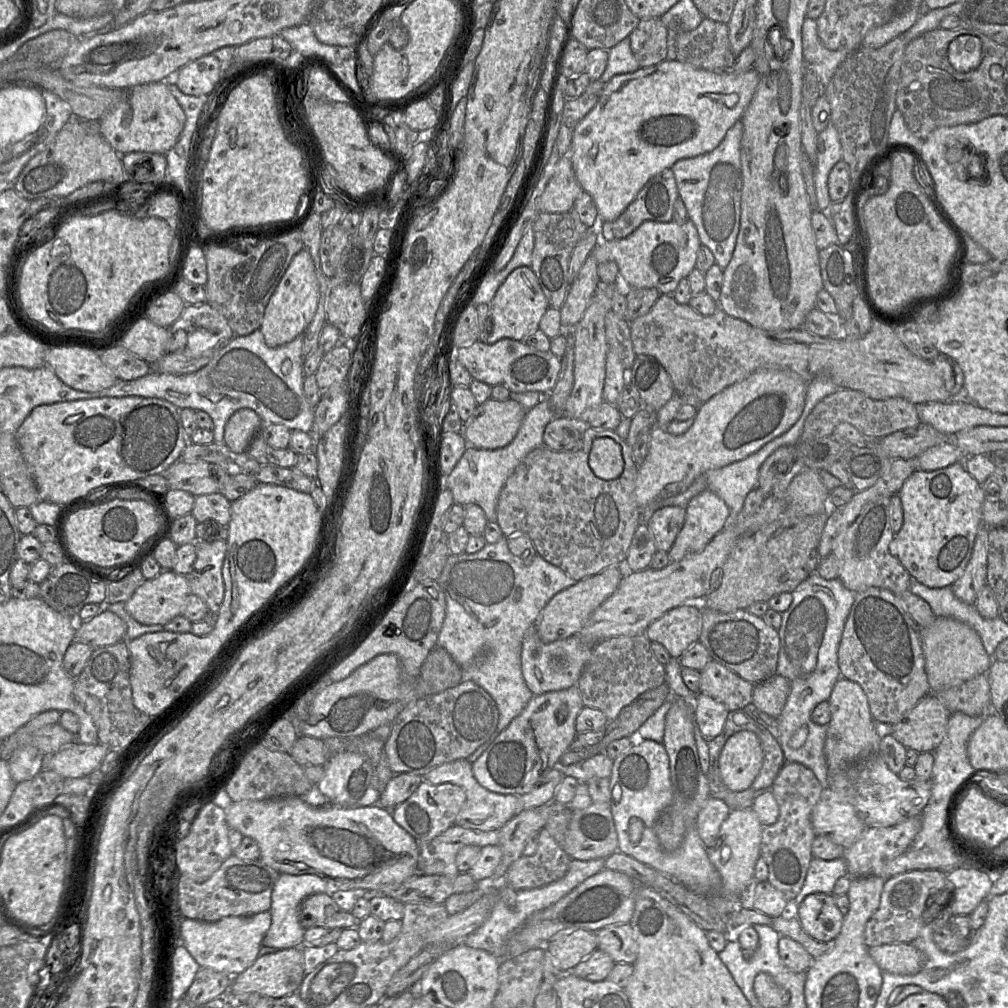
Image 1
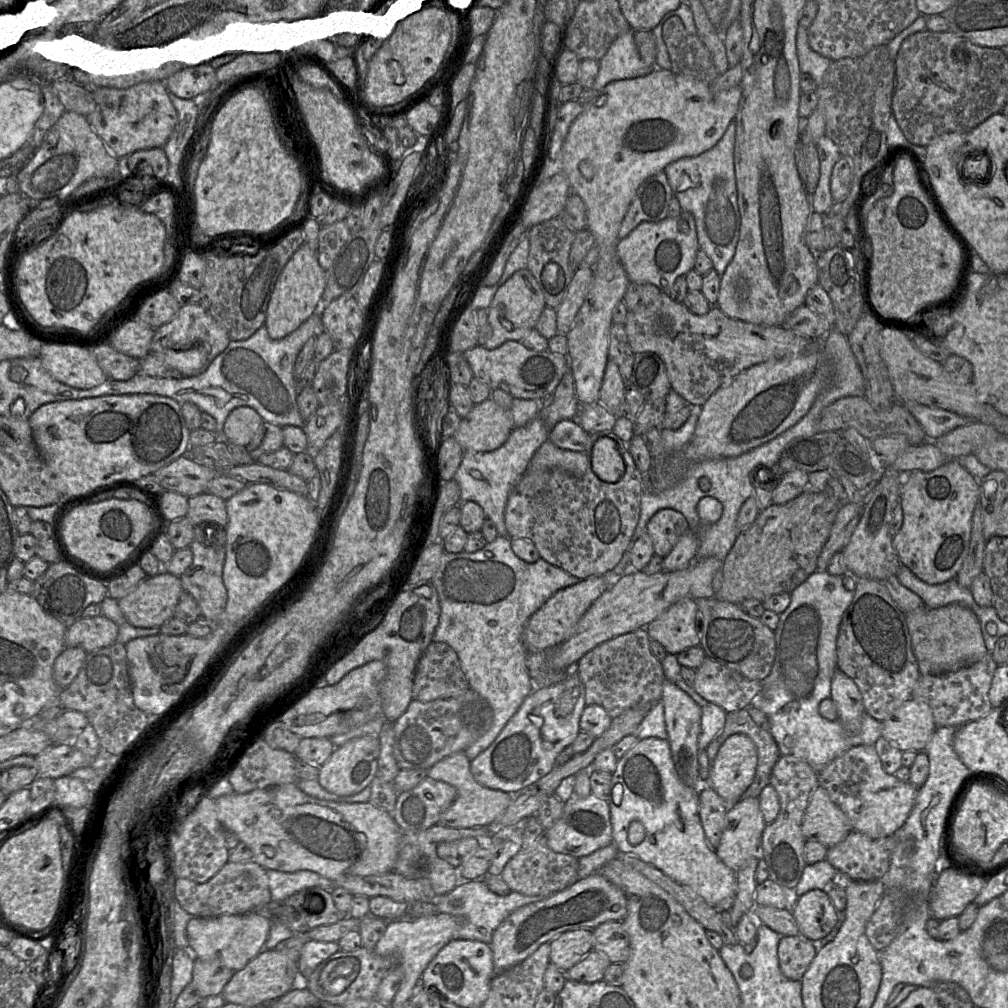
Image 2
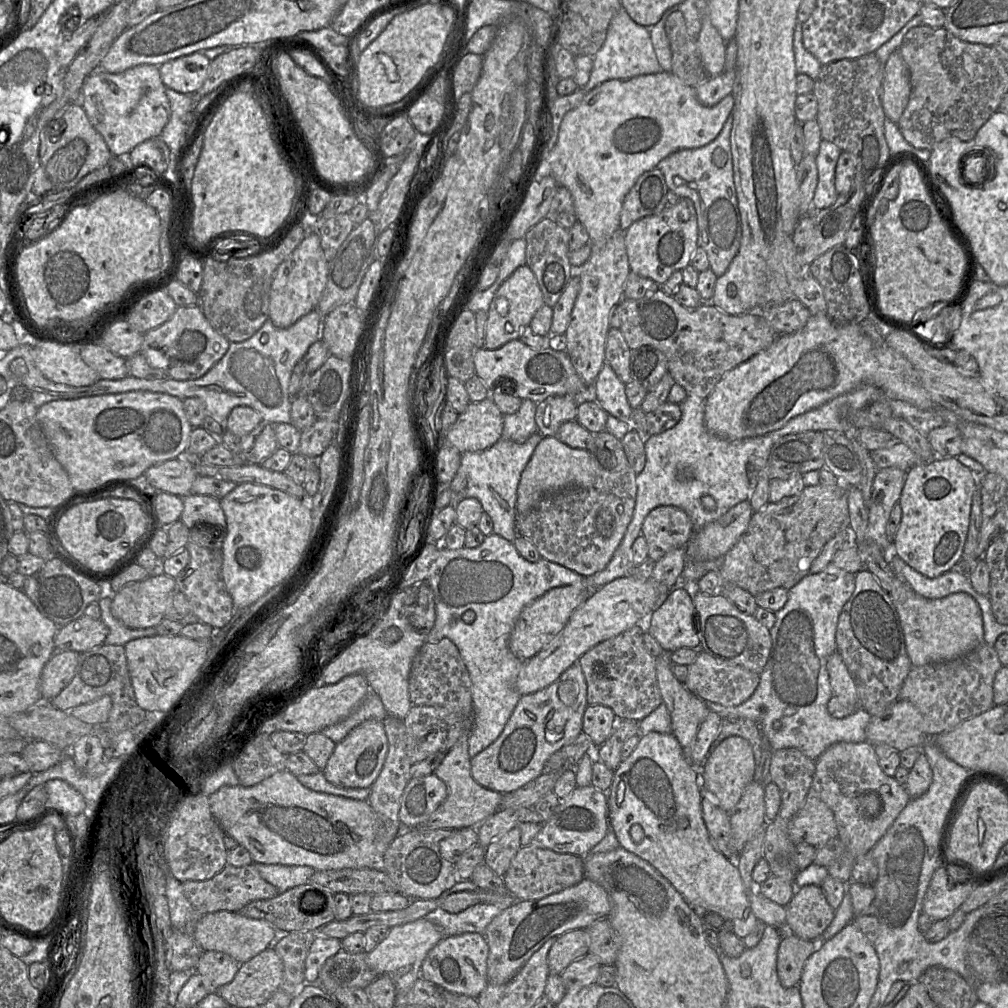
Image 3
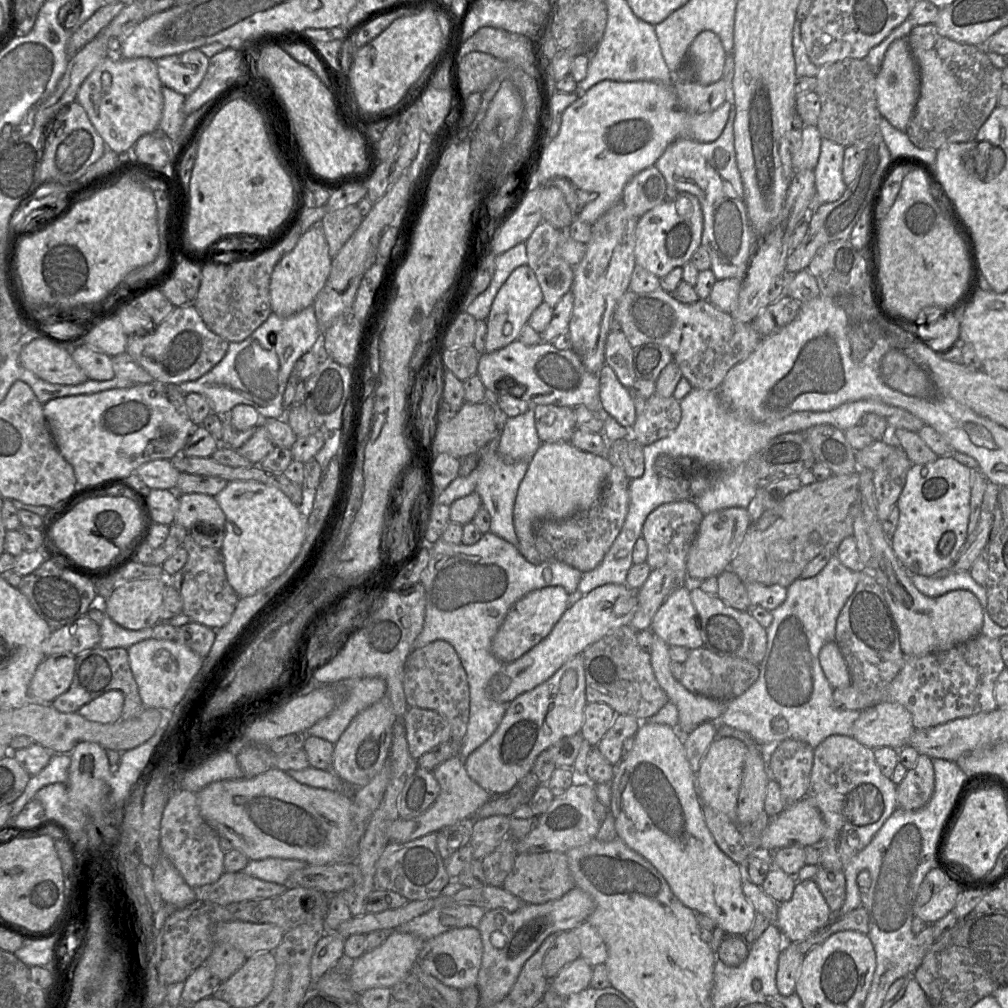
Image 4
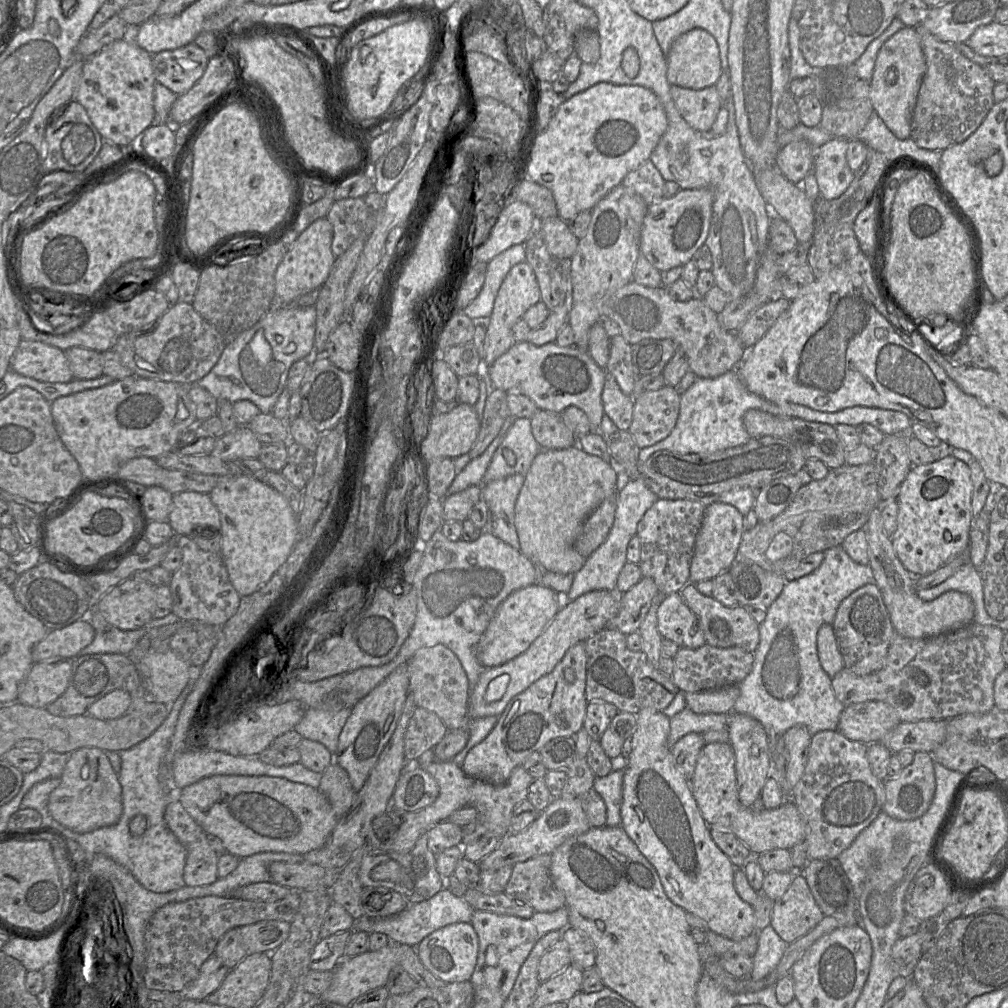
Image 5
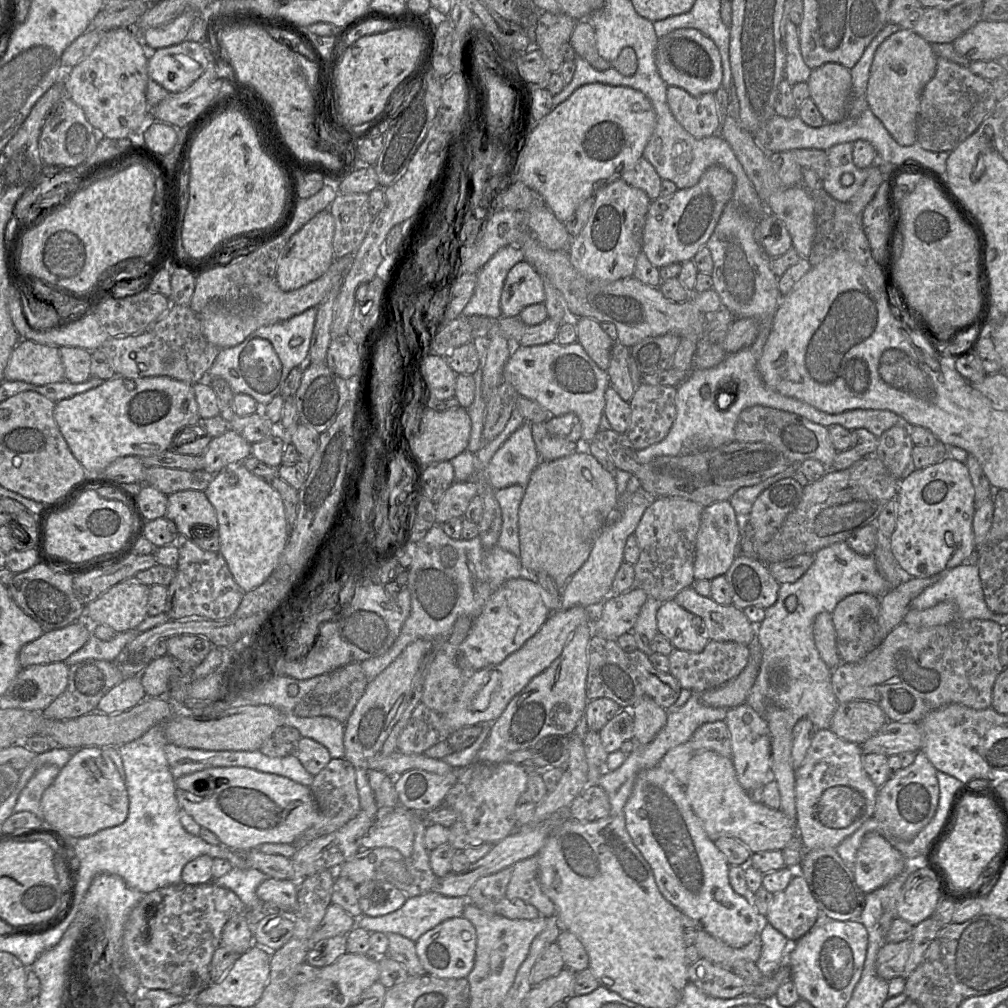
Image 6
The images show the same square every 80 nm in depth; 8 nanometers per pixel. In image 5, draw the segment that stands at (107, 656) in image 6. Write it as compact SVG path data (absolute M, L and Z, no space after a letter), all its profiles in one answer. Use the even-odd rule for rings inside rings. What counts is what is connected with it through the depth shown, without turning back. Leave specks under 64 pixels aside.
M108 623L108 629L105 632L96 632L92 643L82 649L77 656L102 653L128 655L146 632L146 628L121 630Z

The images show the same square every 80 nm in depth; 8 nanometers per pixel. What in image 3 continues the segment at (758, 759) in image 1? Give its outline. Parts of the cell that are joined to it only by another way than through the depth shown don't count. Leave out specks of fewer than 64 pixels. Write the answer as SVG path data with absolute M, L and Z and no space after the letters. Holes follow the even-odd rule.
M730 736L712 749L701 766L702 777L697 775L696 783L713 798L717 805L731 813L739 802L747 785L754 780L755 759L749 741L739 736Z

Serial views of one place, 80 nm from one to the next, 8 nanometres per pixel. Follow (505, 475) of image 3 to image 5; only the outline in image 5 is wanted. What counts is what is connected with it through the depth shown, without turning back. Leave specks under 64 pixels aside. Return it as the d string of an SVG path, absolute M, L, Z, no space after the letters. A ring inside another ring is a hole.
M513 474L482 484L482 498L492 517L492 534L517 550L520 550L520 544L514 508L524 480L525 475Z

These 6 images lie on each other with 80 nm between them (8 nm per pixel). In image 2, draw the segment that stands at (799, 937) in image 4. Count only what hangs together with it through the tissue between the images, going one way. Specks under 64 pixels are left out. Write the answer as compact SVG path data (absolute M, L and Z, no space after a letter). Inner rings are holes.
M813 889L799 896L792 905L792 914L800 936L814 943L825 938L840 922L841 913L834 907L828 893Z

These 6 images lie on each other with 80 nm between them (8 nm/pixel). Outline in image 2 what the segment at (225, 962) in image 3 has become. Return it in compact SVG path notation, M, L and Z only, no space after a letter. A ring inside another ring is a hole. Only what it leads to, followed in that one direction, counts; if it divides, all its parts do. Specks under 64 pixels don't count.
M196 959L191 984L201 999L221 995L235 971L224 966L220 960Z

